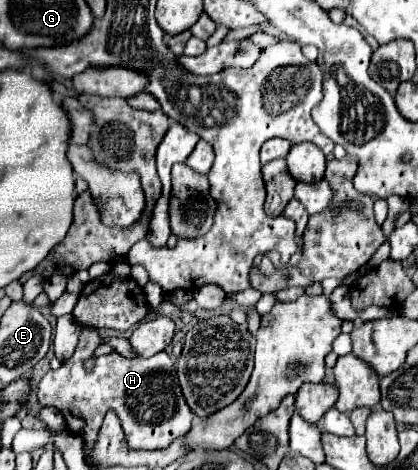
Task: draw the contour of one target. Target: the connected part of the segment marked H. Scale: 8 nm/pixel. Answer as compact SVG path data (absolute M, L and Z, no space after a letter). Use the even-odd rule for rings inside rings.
M84 327L80 333L80 341L78 347L74 351L74 355L62 363L62 367L58 371L48 371L40 385L38 385L38 401L42 407L56 407L64 419L66 419L66 427L74 433L80 433L82 437L86 437L86 449L92 447L92 443L96 441L98 429L102 425L102 419L106 415L108 409L114 409L116 415L120 417L120 423L124 427L126 439L130 449L166 449L174 439L186 435L192 427L192 411L182 395L182 389L178 385L178 377L176 377L176 369L174 363L170 359L170 355L166 351L160 351L158 355L152 355L148 359L144 357L124 357L116 351L108 353L108 355L100 355L94 357L94 349L100 345L100 335L98 331L94 331L94 327ZM86 361L94 361L92 371L88 371L84 365Z

